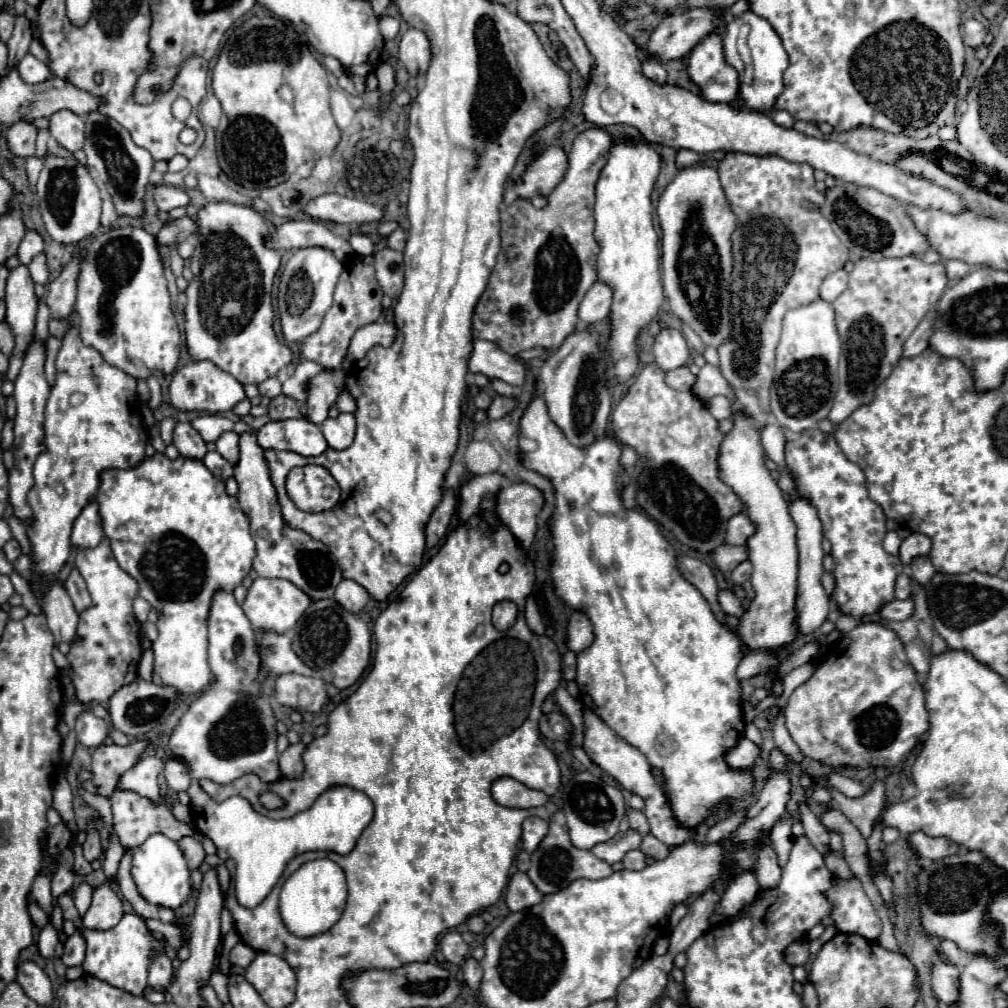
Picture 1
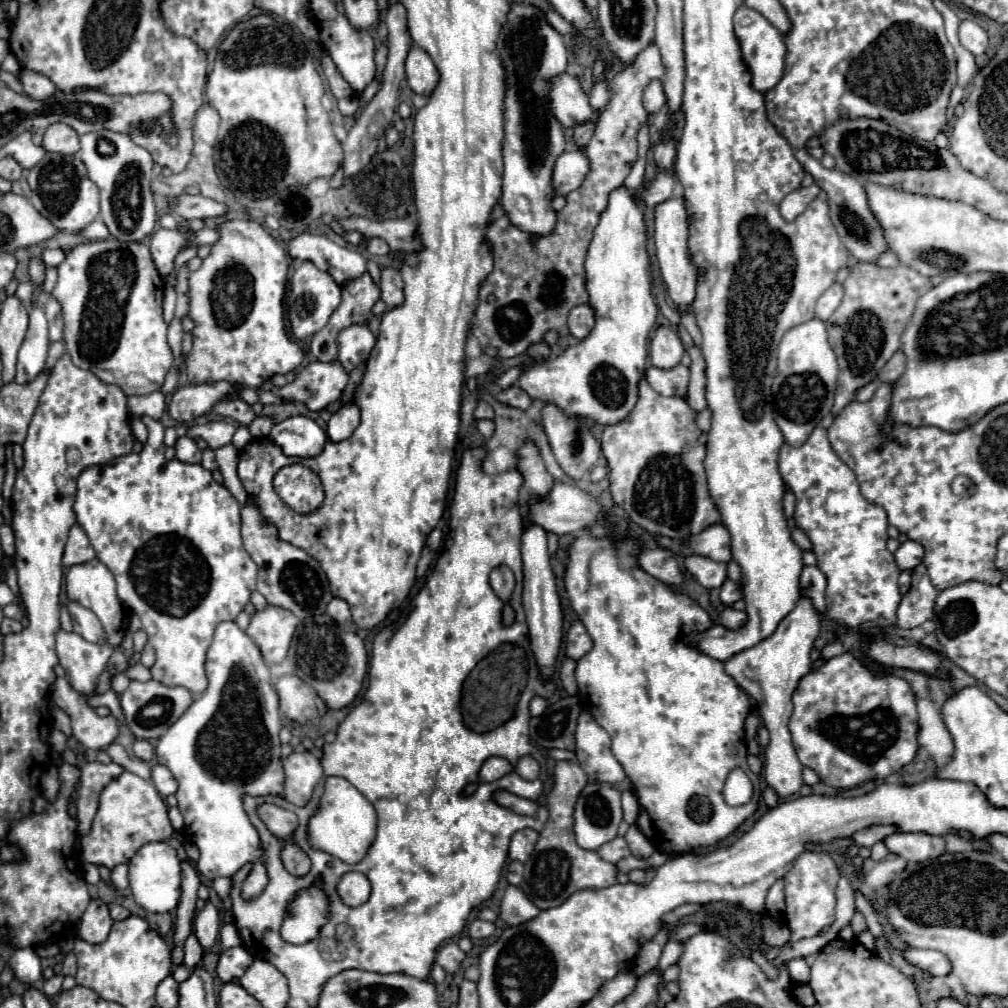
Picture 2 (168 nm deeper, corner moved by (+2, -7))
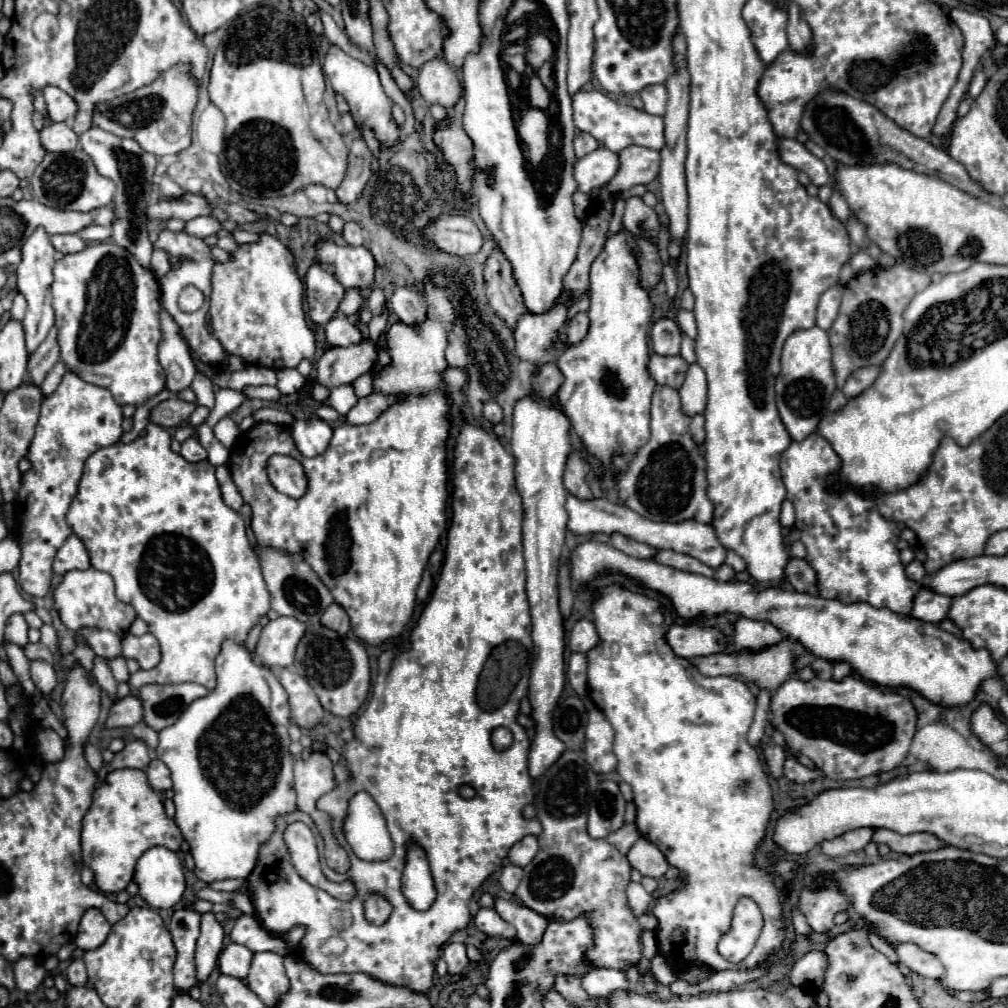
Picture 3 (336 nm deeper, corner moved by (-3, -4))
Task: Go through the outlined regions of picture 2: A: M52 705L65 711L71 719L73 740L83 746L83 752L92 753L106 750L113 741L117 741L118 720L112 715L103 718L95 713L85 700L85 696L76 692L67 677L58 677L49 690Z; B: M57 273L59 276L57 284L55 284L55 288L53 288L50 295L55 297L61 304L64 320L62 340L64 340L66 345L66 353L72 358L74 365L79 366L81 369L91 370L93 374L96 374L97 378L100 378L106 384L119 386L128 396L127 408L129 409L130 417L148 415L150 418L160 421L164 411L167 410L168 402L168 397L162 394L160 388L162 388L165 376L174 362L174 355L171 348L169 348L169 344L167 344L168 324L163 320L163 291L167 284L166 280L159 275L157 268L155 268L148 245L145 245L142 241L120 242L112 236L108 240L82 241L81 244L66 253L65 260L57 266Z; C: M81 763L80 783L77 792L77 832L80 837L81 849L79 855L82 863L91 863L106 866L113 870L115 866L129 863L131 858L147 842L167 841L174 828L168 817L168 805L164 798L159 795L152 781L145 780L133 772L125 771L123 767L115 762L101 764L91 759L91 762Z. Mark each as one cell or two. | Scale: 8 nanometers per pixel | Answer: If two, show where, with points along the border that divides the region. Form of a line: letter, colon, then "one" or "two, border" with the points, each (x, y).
A: one
B: two, border (159, 391), (153, 390), (149, 393), (130, 394), (128, 396)
C: two, border (126, 771), (117, 776), (99, 794), (96, 814), (90, 829), (79, 836)

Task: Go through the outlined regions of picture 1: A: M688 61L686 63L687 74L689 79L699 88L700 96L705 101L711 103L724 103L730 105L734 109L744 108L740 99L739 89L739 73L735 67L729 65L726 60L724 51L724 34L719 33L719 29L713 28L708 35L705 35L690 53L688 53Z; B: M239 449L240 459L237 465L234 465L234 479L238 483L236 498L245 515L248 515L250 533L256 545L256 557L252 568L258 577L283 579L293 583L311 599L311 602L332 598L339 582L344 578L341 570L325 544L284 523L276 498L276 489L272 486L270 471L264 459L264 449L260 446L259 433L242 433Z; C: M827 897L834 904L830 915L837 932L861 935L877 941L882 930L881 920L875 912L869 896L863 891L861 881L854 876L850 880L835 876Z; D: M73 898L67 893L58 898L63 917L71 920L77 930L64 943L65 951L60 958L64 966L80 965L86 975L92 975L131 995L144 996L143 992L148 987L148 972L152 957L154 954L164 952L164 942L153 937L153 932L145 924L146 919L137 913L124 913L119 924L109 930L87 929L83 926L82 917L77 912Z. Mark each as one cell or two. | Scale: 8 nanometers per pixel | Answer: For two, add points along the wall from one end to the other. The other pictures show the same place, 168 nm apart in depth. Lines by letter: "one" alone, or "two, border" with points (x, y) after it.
A: one
B: one
C: one
D: two, border (78, 930), (85, 943), (84, 959), (81, 965)

